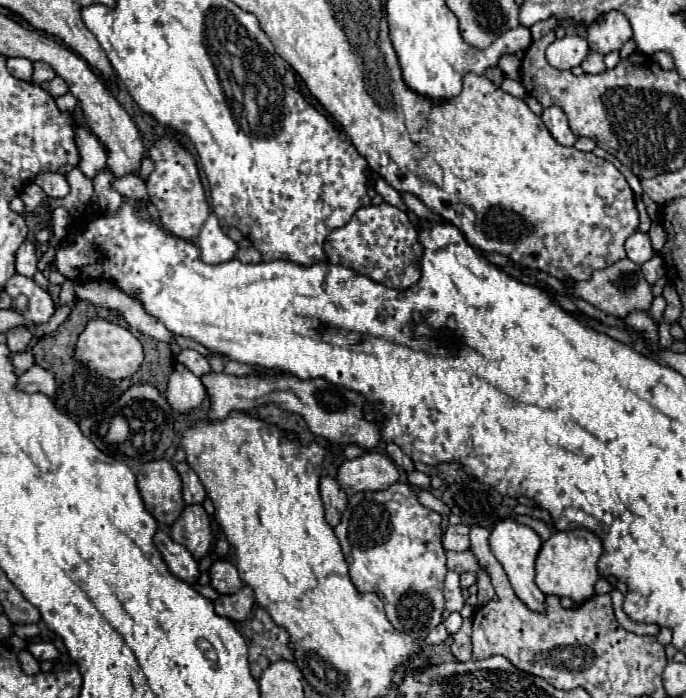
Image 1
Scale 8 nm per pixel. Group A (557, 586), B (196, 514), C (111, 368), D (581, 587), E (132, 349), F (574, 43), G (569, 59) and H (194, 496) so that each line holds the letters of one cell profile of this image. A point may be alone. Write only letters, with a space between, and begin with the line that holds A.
A D
B
C E
F G
H

